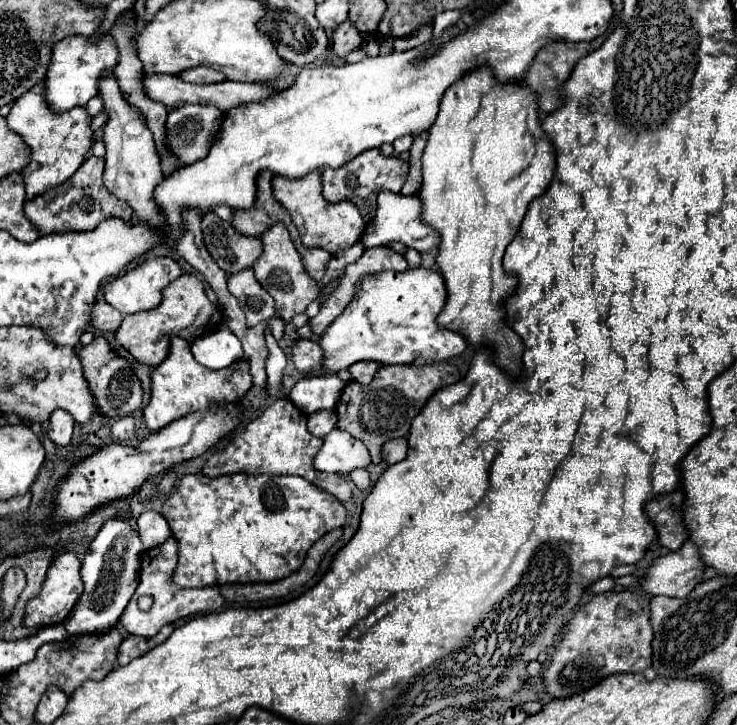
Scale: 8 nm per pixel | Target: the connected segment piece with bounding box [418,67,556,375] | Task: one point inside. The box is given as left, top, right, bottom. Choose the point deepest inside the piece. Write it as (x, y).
(472, 194)

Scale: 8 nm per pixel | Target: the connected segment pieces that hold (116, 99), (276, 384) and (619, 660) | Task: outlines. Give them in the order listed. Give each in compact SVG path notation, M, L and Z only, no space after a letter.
M112 73L106 75L98 87L100 87L100 95L104 97L104 107L108 111L108 117L110 117L104 127L104 137L102 137L106 145L104 185L112 195L126 201L134 209L134 215L138 219L148 221L152 225L160 225L162 215L156 209L152 191L164 179L164 173L160 171L160 157L156 153L152 133L144 125L142 115L136 109L132 109L132 105L124 99L124 93L120 91L116 77Z
M269 327L265 329L264 335L269 350L268 359L266 361L266 389L268 396L274 399L281 395L283 388L283 371L287 365L288 358L279 346L278 341L272 335Z
M632 591L600 593L574 615L564 631L564 639L558 645L548 671L542 675L546 691L552 697L558 699L576 695L594 687L606 675L620 671L644 671L652 663L652 623L648 597L632 595Z

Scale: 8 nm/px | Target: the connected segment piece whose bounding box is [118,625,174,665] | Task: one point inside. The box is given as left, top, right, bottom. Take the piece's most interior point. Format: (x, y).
(132, 647)

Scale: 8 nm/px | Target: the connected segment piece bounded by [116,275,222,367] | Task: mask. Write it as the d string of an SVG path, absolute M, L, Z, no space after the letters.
M182 275L182 277L172 281L164 289L164 299L162 299L162 303L158 307L154 307L150 311L140 311L140 313L124 315L124 321L122 321L120 329L116 331L116 339L140 363L156 367L168 355L170 341L174 337L184 337L186 341L194 343L194 339L204 335L200 331L206 331L206 333L214 331L222 323L222 321L214 321L216 311L218 311L216 305L212 305L212 301L206 295L204 281L198 279L196 275Z

